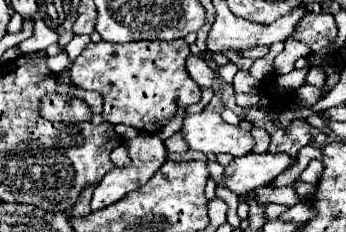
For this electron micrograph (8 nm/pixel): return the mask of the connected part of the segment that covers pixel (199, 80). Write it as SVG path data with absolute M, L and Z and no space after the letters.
M189 54L189 58L187 58L187 72L189 72L189 76L195 80L195 84L199 88L213 88L215 72L207 66L207 62L201 56Z

